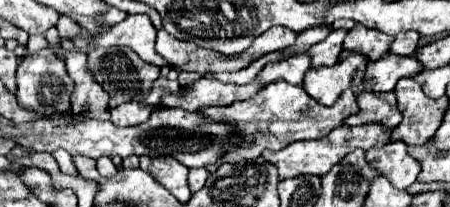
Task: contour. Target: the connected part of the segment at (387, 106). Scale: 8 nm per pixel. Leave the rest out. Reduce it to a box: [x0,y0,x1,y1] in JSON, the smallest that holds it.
[346,91,402,127]

